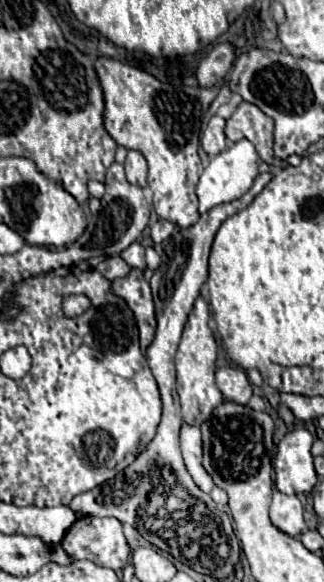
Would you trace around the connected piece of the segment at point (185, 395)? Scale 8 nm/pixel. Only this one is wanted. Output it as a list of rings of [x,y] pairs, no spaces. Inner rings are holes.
[[[203,297],[197,299],[193,305],[193,311],[189,315],[189,321],[185,325],[175,365],[177,365],[177,393],[181,399],[181,409],[183,409],[183,421],[187,425],[201,427],[209,415],[223,405],[227,399],[215,385],[215,359],[217,359],[217,343],[213,339],[213,333],[209,329],[209,307]]]

